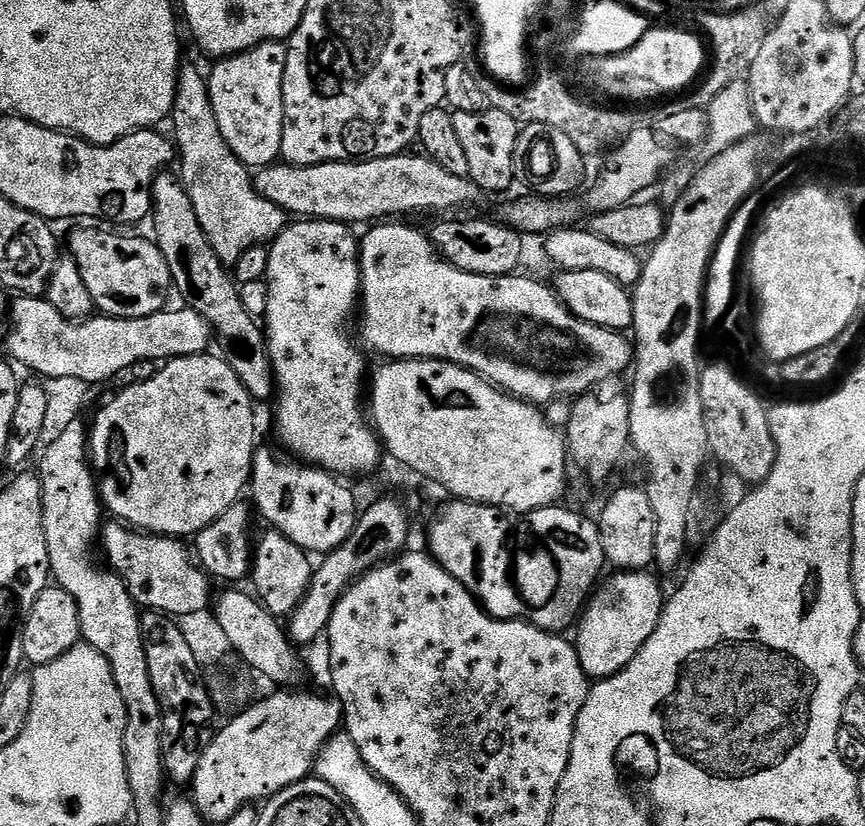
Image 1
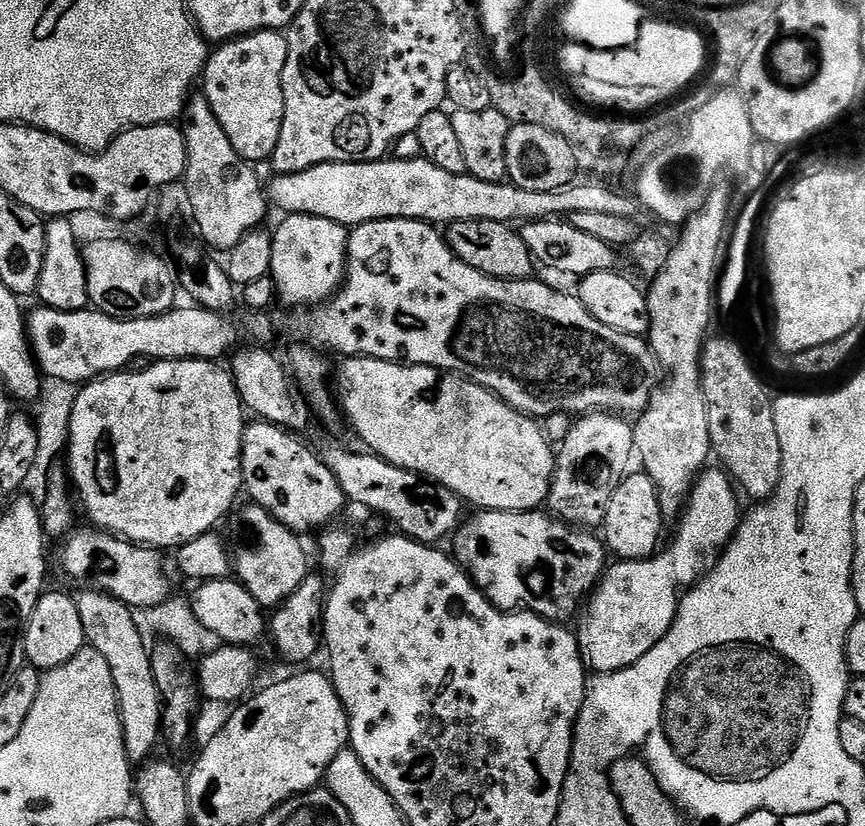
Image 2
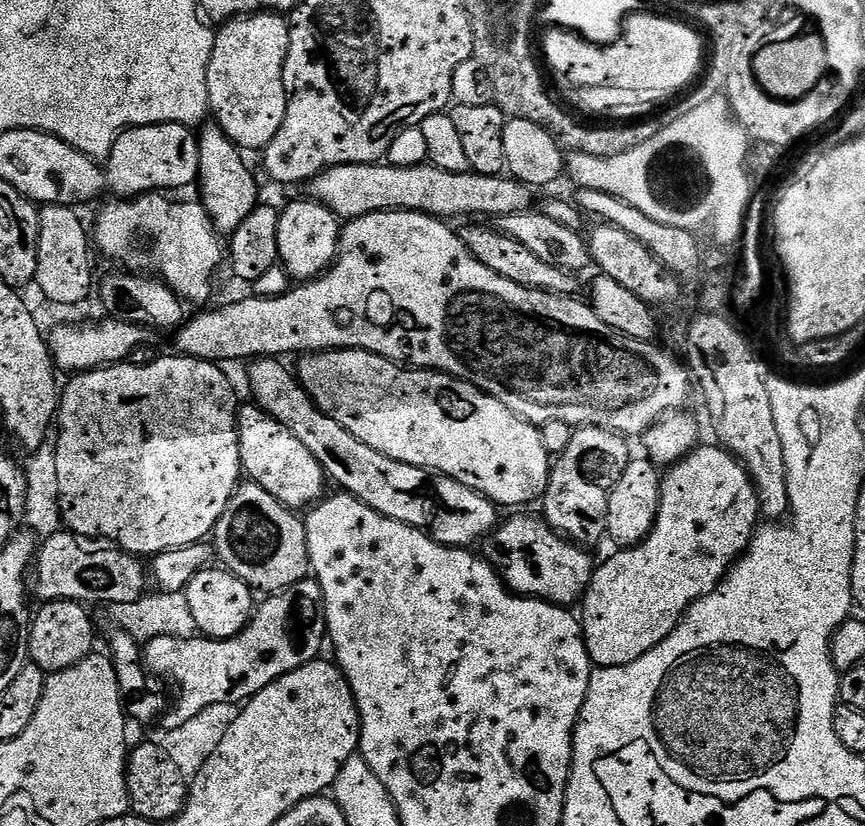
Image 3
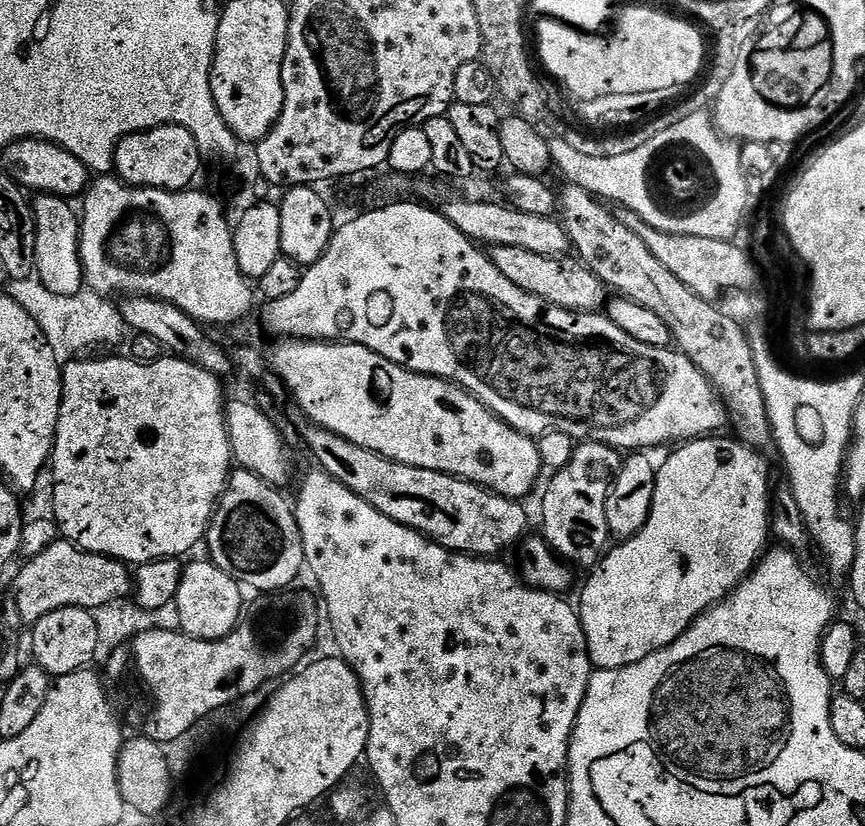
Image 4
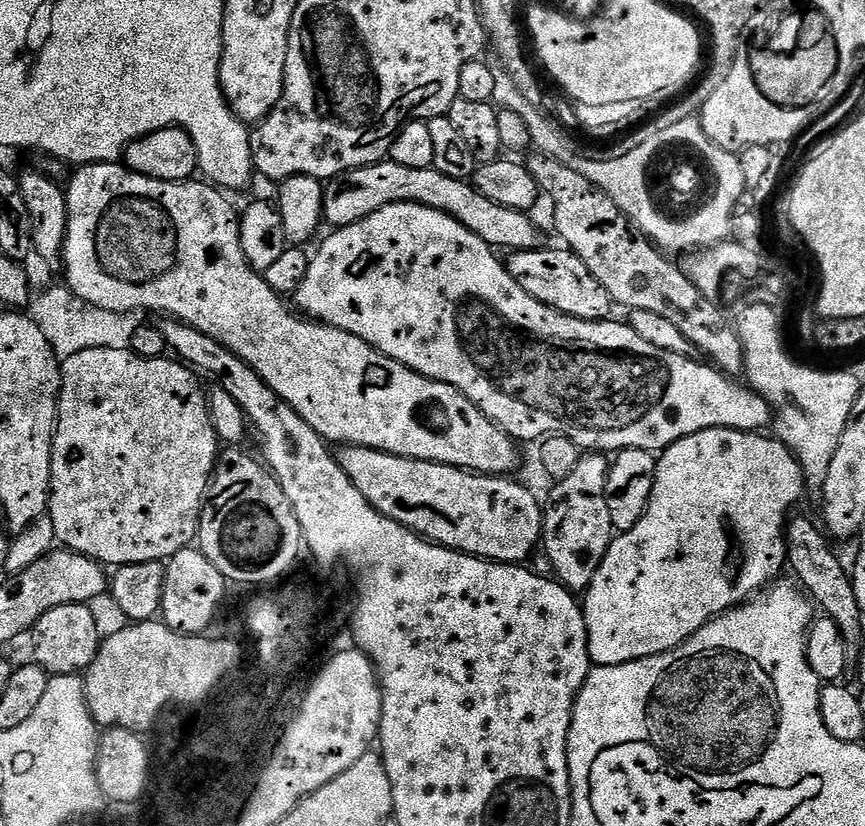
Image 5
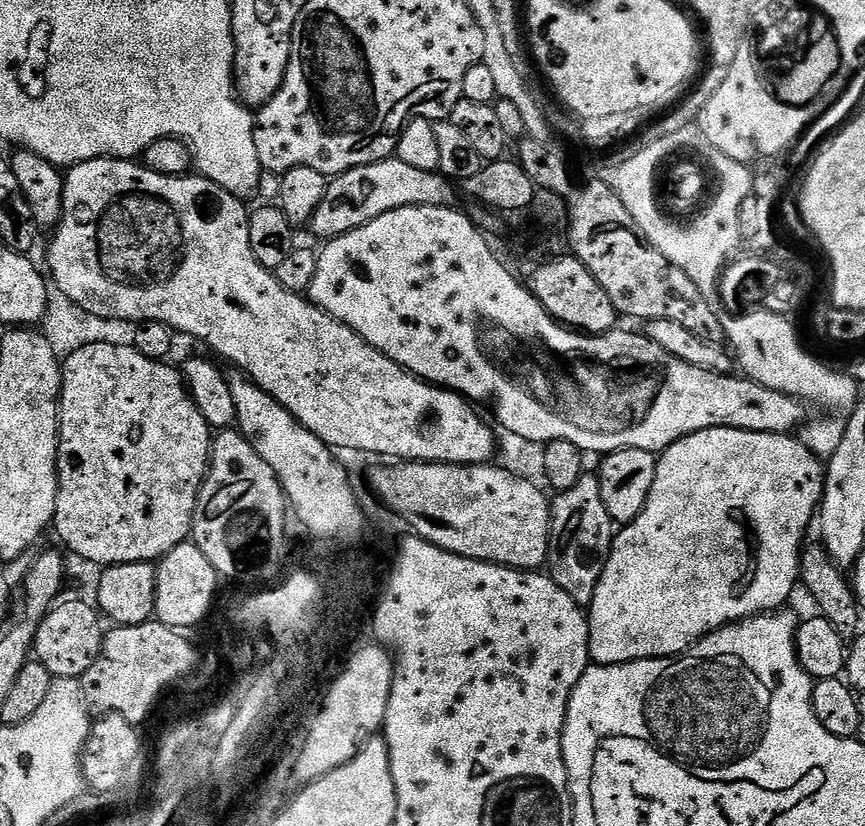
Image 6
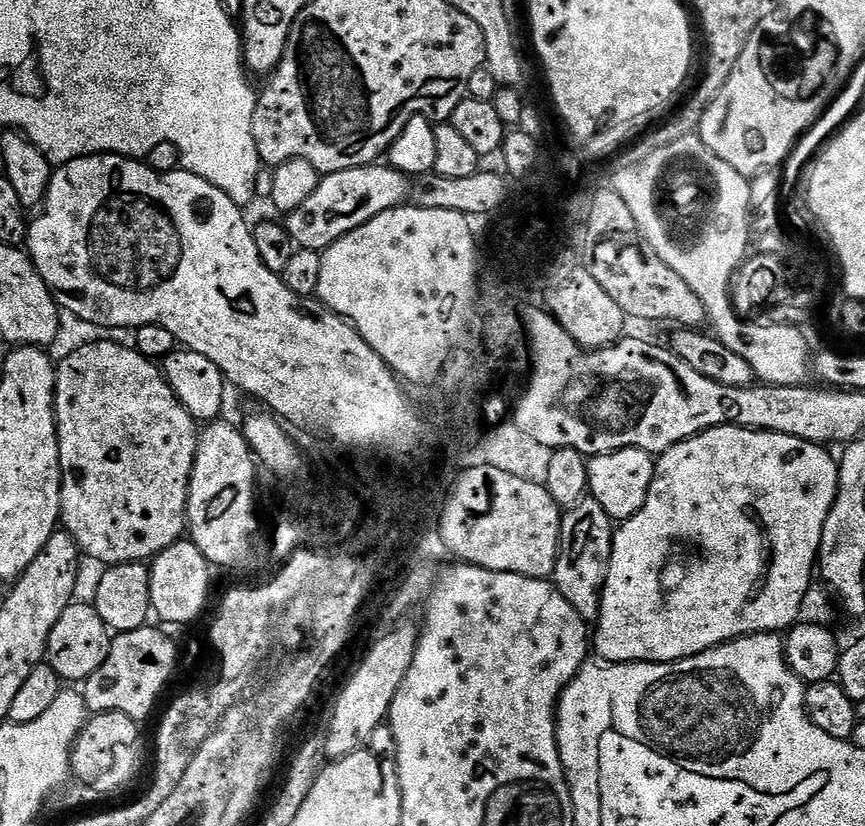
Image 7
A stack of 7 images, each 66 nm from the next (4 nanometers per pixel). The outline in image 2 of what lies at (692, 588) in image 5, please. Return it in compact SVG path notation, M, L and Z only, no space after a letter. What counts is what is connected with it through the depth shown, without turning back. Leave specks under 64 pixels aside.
M719 467L711 468L696 477L678 517L680 525L677 526L672 541L669 544L667 541L655 556L648 556L645 560L609 563L604 569L604 575L600 577L600 583L583 605L582 615L579 617L580 628L577 627L575 633L576 639L580 641L580 655L591 671L593 668L593 673L617 672L626 666L634 666L634 662L638 662L642 654L654 650L656 643L667 634L674 622L678 594L691 588L697 580L711 572L725 546L731 542L742 519L741 497L727 472Z

